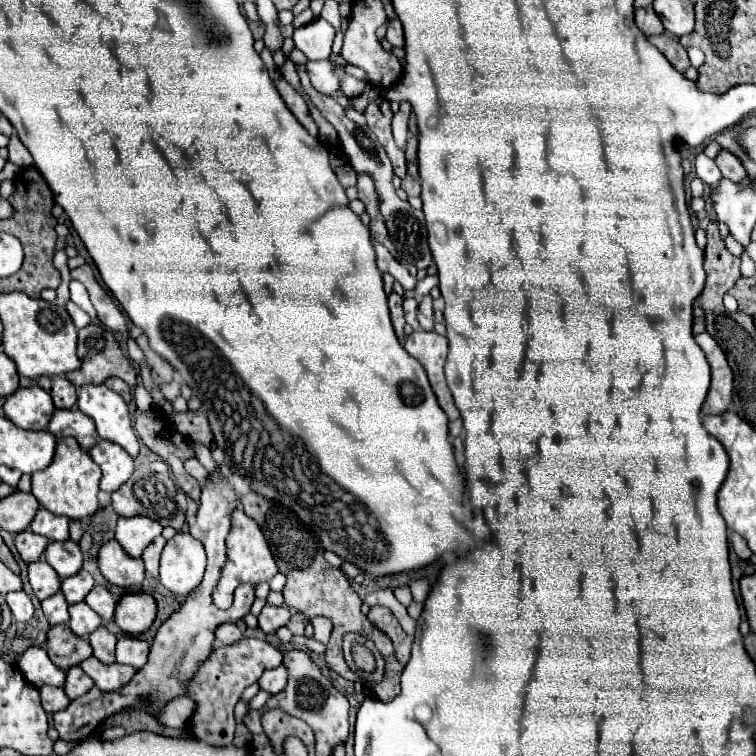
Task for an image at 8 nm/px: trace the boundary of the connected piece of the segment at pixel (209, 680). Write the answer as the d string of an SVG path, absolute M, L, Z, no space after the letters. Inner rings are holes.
M244 637L232 645L214 645L208 659L198 665L198 671L186 683L186 697L194 701L194 713L188 719L188 731L192 737L212 745L232 745L236 719L234 705L242 691L256 683L266 669L274 669L282 663L282 653L262 639Z

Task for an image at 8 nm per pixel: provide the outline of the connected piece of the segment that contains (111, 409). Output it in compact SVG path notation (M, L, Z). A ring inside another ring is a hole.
M82 385L78 409L94 419L102 439L118 443L132 457L138 455L138 435L134 433L126 401L106 385Z

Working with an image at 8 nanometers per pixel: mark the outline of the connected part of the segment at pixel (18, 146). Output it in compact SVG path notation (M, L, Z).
M14 133L10 137L10 143L8 143L8 151L10 151L10 161L20 165L20 167L30 167L32 165L32 155L28 153L28 149L22 145L22 141L18 139L18 135Z

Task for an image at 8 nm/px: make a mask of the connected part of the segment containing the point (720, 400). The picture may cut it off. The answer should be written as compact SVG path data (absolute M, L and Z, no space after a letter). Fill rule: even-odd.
M708 333L696 335L696 343L702 347L702 351L706 353L706 359L712 367L712 383L710 383L710 391L708 391L708 397L702 407L702 415L722 415L732 403L734 377L732 377L730 365L726 361L722 349L718 347L718 343Z

